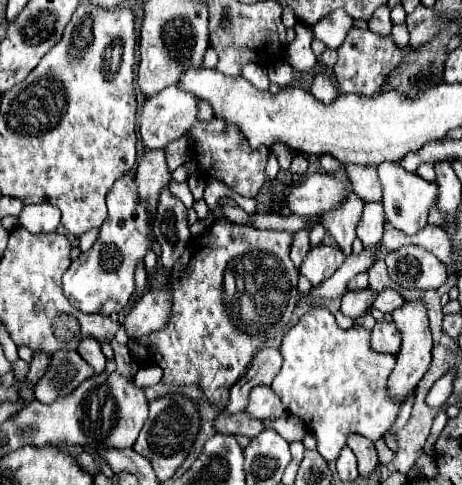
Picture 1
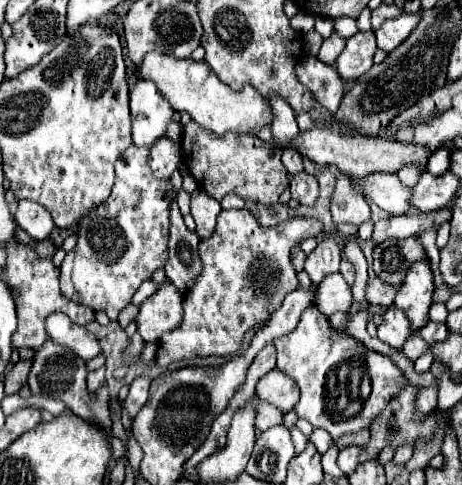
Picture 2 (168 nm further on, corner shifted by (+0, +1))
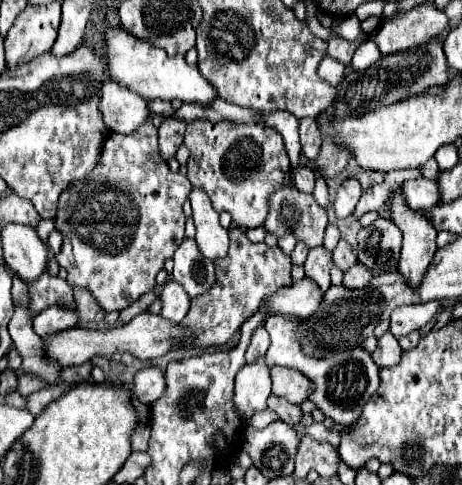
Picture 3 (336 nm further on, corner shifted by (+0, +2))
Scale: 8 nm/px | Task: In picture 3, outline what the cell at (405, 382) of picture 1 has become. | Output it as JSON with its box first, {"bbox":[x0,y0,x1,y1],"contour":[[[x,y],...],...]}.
{"bbox":[392,191,436,287],"contour":[[[394,191],[392,201],[392,221],[402,229],[404,241],[400,251],[398,271],[404,275],[410,287],[418,287],[434,259],[436,253],[436,231],[426,223],[422,213],[410,211],[398,191]]]}

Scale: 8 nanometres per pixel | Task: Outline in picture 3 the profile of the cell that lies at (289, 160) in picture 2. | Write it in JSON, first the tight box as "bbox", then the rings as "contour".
{"bbox":[292,165,314,193],"contour":[[[298,165],[294,171],[292,171],[292,179],[294,179],[294,185],[304,191],[304,193],[312,193],[314,189],[314,173],[310,167],[306,165]]]}

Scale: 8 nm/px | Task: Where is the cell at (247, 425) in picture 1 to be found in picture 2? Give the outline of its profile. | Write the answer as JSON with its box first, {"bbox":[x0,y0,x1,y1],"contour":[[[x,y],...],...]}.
{"bbox":[256,400,282,430],"contour":[[[258,400],[258,414],[256,414],[256,426],[260,430],[268,430],[270,426],[276,426],[276,424],[282,424],[282,412],[278,412],[278,408],[274,408],[272,404],[266,404],[266,402],[260,402]]]}

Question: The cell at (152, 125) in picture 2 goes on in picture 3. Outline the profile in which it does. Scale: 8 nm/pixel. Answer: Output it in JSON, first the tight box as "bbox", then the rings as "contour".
{"bbox":[100,79,152,135],"contour":[[[108,79],[102,85],[100,111],[114,133],[126,133],[126,135],[134,133],[152,119],[148,99],[112,79]]]}

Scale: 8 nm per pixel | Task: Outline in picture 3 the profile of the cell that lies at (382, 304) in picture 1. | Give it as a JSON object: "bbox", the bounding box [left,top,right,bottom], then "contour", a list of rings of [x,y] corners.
{"bbox":[344,263,374,289],"contour":[[[356,263],[354,267],[350,267],[344,273],[344,287],[348,287],[348,289],[364,289],[364,287],[370,285],[372,277],[374,275],[362,263]]]}

